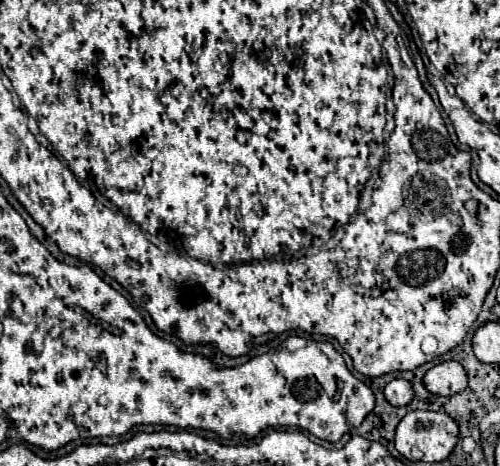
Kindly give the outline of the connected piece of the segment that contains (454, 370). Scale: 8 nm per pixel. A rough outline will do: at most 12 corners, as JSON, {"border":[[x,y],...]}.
{"border":[[459,362],[435,364],[423,376],[431,394],[453,396],[467,386]]}

